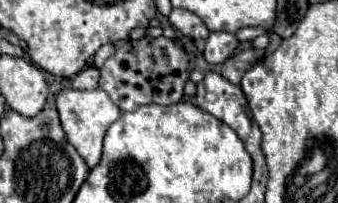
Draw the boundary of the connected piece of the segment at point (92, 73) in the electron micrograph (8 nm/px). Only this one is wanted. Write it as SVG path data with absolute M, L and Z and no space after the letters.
M86 67L80 73L72 77L72 89L96 89L98 87L98 69L96 67Z

